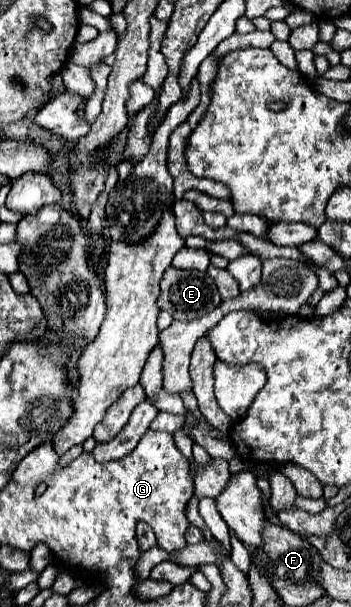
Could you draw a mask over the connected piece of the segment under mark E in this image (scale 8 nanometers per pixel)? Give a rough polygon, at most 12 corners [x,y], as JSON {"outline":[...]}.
{"outline":[[170,267],[160,309],[202,317],[222,299],[208,273]]}

